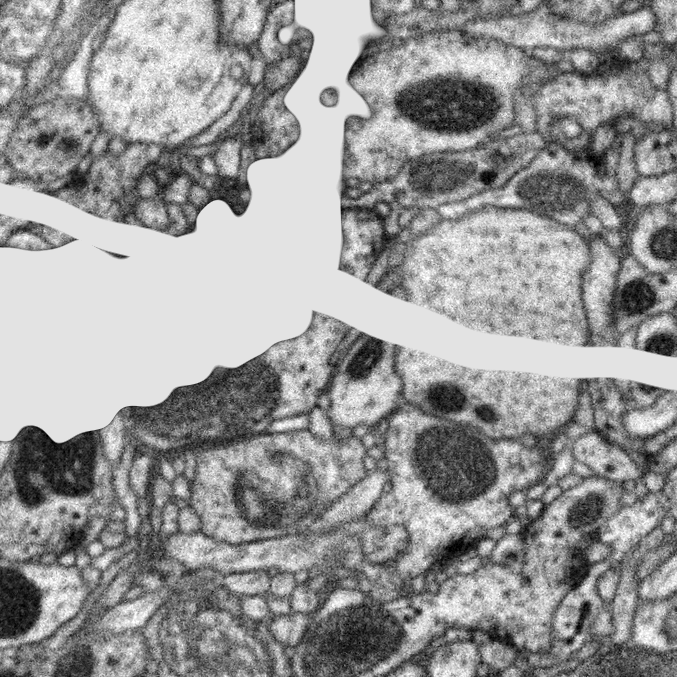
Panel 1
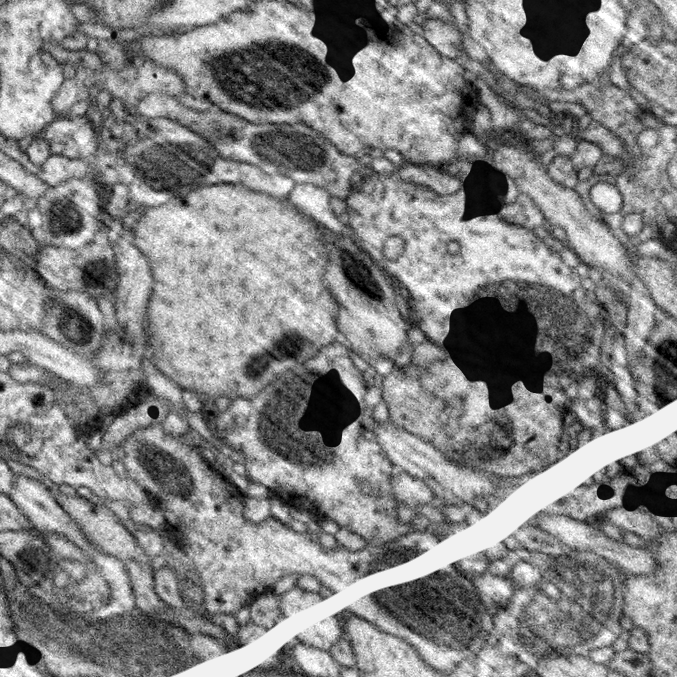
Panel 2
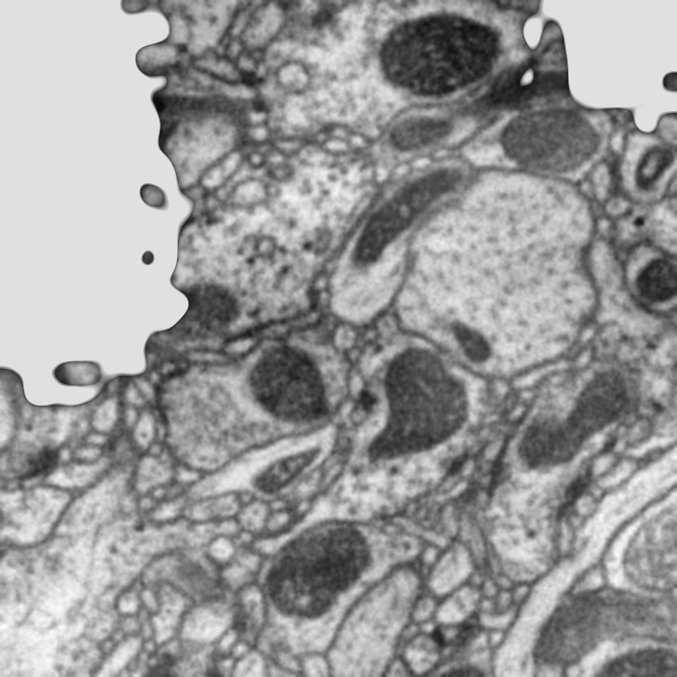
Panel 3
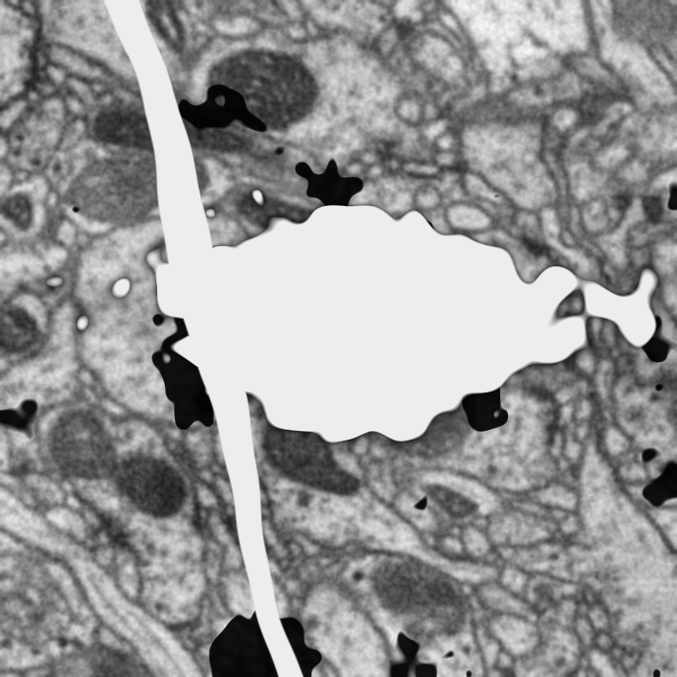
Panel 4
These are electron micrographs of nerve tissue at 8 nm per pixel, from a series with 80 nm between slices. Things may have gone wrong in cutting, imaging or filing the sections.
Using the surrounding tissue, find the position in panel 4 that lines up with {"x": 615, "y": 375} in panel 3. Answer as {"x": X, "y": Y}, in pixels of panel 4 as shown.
{"x": 70, "y": 426}

